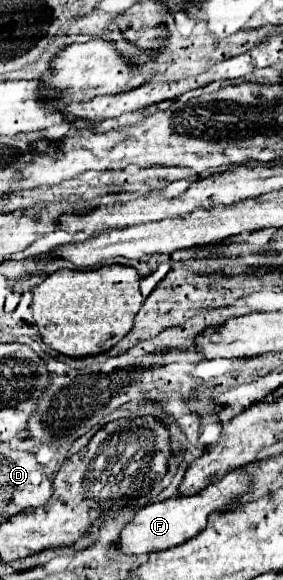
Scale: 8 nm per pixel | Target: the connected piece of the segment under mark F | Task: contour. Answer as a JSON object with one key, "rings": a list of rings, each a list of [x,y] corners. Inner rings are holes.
{"rings":[[[250,466],[234,470],[220,480],[212,480],[212,484],[208,488],[204,488],[200,494],[176,496],[176,498],[168,498],[164,502],[156,502],[156,504],[148,504],[148,506],[140,508],[134,514],[134,518],[122,528],[120,538],[112,544],[112,550],[120,548],[124,554],[138,556],[138,554],[166,550],[166,548],[172,548],[176,544],[190,540],[206,526],[206,518],[210,512],[222,510],[222,508],[234,504],[240,496],[244,496],[248,492],[248,488],[250,488],[248,468]]]}

